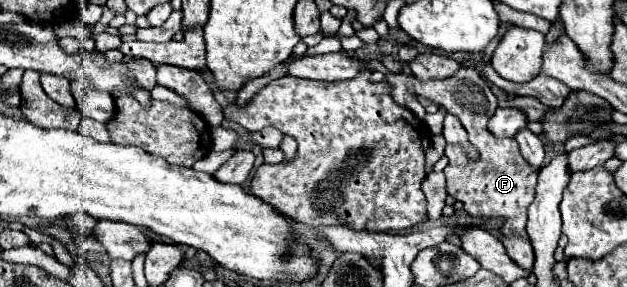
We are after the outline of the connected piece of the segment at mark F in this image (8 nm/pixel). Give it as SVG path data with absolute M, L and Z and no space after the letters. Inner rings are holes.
M461 64L461 68L445 80L429 80L423 82L415 76L407 76L403 72L399 74L387 74L383 78L391 86L391 96L399 106L411 108L411 111L420 119L426 114L424 107L418 102L417 96L423 96L437 106L443 106L447 112L459 118L463 128L467 130L469 142L477 148L479 160L469 162L465 156L465 150L461 146L447 144L445 156L449 158L447 168L443 170L447 180L447 194L455 200L463 202L463 210L477 218L495 218L505 216L503 230L497 230L495 234L505 236L527 236L525 224L527 224L527 208L535 198L535 186L537 186L537 172L531 168L531 164L519 154L519 146L513 138L495 138L487 130L487 120L497 110L497 96L491 92L491 84L471 66Z

